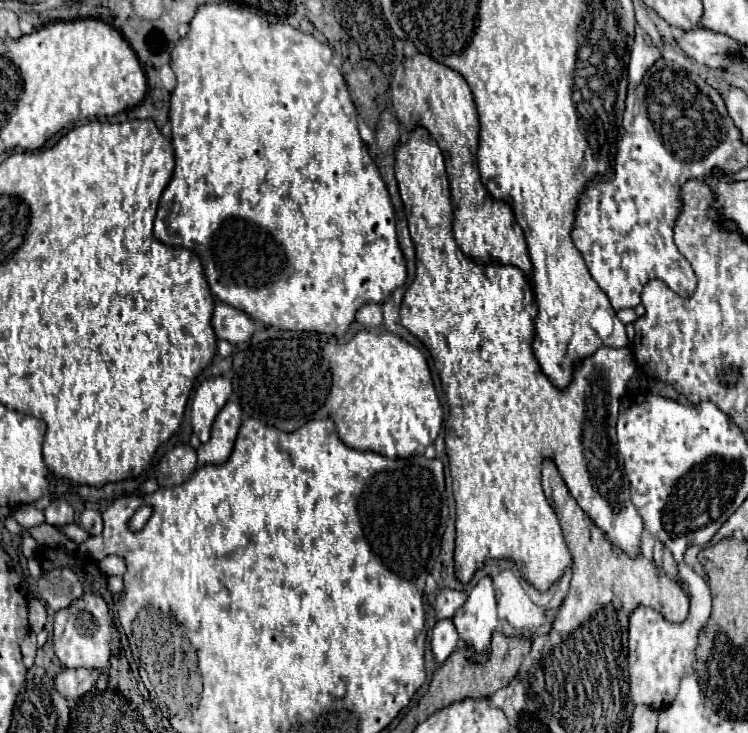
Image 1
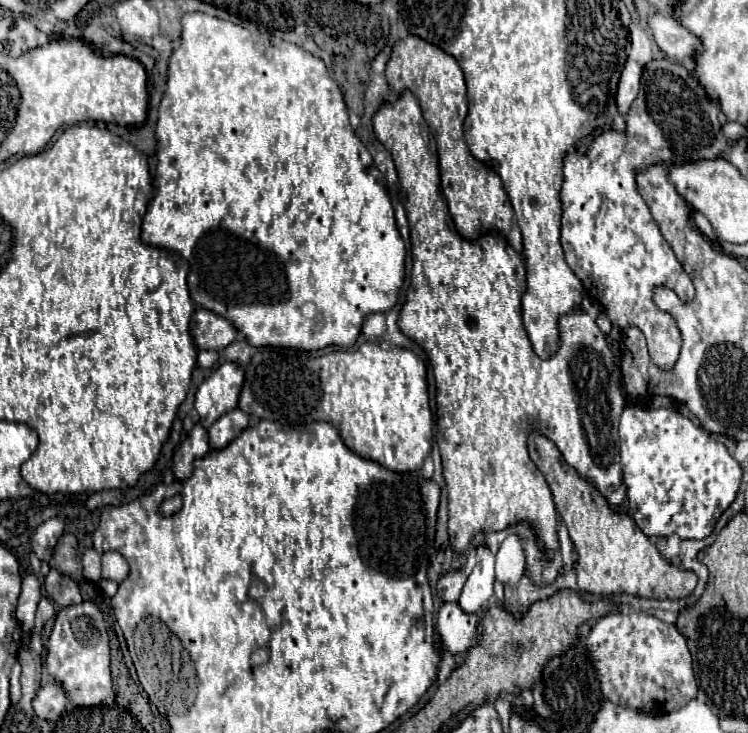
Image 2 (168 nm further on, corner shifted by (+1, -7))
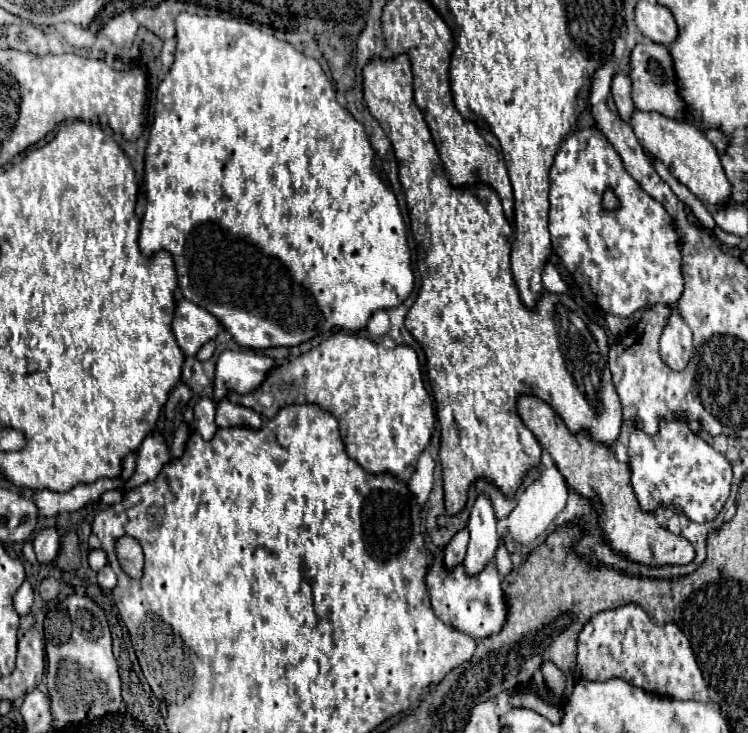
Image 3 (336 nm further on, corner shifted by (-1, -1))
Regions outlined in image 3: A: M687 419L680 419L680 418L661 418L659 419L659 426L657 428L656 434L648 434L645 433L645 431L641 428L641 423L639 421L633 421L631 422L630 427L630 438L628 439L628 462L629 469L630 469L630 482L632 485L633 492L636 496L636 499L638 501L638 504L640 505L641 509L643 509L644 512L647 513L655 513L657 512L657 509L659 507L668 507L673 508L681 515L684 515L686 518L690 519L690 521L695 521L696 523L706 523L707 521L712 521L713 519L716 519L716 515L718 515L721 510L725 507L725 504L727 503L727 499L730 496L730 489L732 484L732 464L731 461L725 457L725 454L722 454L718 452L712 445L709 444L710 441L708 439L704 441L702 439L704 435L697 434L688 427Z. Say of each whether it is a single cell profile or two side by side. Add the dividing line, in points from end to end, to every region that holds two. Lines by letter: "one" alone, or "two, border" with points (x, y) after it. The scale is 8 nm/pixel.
A: one

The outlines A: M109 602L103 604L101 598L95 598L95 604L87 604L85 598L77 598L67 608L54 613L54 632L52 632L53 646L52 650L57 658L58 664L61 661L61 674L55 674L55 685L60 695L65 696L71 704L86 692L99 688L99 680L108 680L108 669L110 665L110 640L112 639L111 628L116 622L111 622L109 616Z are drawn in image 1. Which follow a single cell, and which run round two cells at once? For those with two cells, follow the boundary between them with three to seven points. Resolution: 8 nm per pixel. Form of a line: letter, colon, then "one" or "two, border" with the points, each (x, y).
A: two, border (61, 668), (97, 667), (106, 670)

